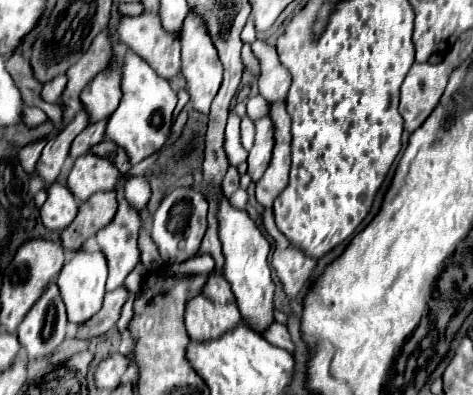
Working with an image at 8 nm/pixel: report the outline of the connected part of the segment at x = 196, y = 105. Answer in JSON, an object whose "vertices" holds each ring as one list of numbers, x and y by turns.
{"vertices":[[192,16,186,18,184,22,184,28,180,32,180,40,182,40,182,76,186,80,186,90,190,94,190,100,192,100,192,108,202,112,202,114,208,114,210,112,210,104,222,84,222,62,218,58,218,52,206,32,206,28,202,26,202,22]]}

